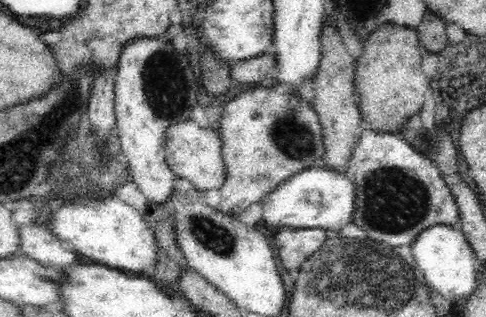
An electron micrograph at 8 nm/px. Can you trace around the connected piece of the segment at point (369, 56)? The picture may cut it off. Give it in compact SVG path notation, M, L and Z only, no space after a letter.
M392 23L380 25L365 40L363 49L356 69L361 116L371 123L371 129L398 134L408 119L421 111L430 92L431 80L423 71L418 33Z

